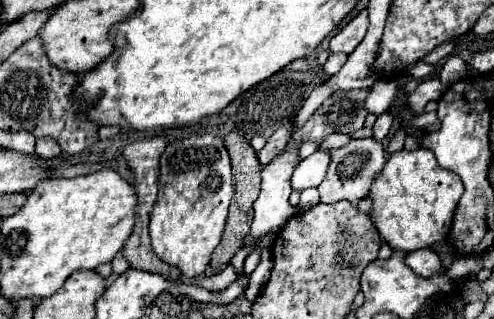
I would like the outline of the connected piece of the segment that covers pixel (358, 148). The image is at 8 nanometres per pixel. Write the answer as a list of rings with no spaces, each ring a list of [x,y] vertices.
[[[356,139],[350,141],[348,145],[330,151],[330,165],[326,171],[324,181],[320,183],[320,201],[322,203],[336,203],[336,201],[350,201],[352,205],[356,205],[360,199],[364,199],[368,195],[370,183],[374,181],[376,173],[380,173],[380,169],[386,163],[386,153],[382,149],[382,143],[376,139]]]

